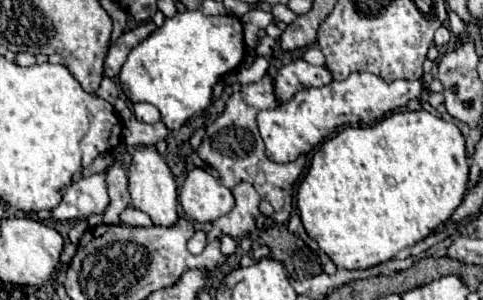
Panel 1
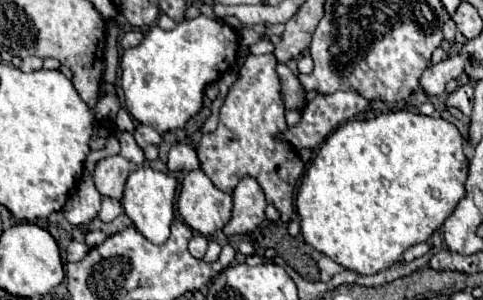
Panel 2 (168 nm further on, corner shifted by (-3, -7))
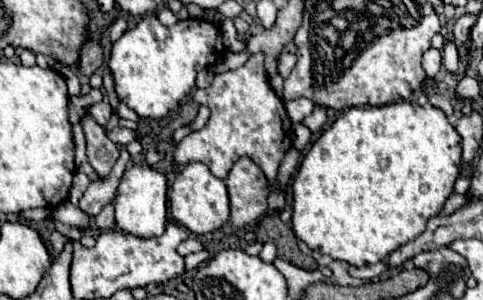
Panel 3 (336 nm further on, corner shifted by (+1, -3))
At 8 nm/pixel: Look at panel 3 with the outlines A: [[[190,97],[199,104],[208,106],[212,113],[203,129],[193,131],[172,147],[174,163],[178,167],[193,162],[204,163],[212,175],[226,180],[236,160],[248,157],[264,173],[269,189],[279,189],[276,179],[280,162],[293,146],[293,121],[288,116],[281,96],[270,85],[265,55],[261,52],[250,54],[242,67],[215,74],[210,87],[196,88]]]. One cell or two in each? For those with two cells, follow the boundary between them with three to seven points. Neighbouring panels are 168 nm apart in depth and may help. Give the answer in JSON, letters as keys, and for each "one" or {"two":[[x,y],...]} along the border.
{"A":"one"}

